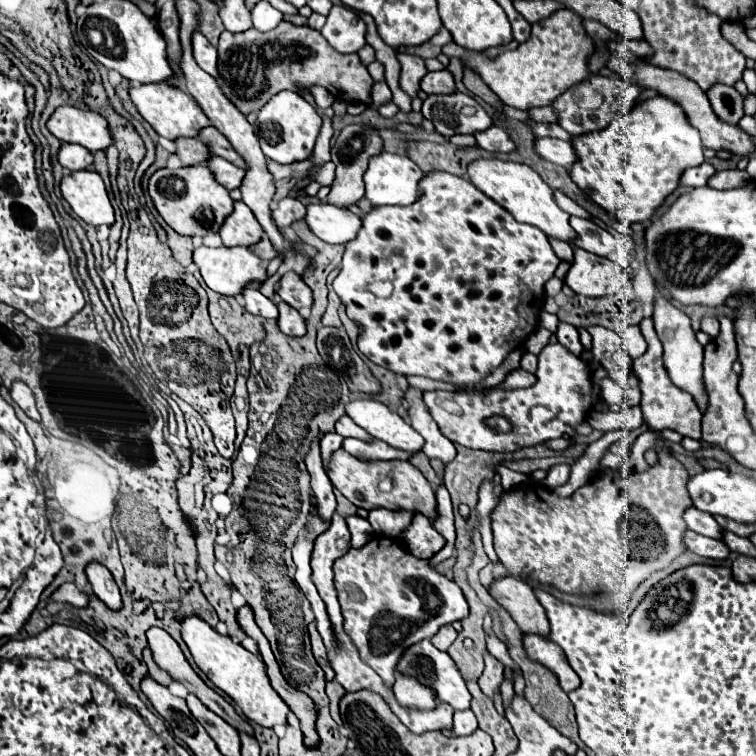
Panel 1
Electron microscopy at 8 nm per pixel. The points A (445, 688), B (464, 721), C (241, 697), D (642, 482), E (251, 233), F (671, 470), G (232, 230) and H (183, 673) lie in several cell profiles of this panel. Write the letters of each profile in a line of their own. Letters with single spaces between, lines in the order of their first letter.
A
B
C
D F
E G
H

